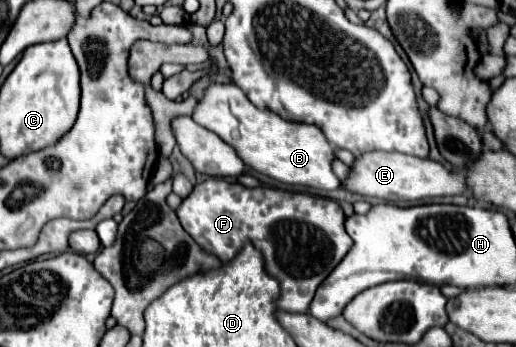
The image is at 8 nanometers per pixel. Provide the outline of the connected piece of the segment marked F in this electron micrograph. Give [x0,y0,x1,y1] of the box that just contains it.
[175,179,351,313]

